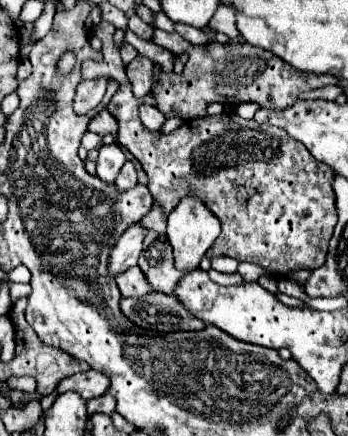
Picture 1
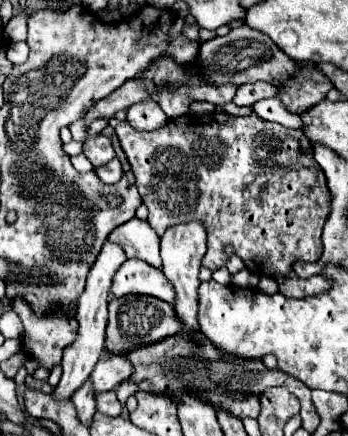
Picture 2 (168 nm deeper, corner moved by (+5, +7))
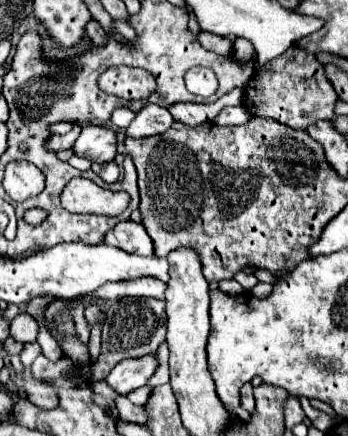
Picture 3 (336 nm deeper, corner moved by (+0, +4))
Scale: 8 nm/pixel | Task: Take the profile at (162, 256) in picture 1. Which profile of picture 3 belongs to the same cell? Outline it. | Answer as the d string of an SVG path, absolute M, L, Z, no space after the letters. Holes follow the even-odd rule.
M133 221L117 223L111 231L107 231L103 243L119 247L119 249L123 249L127 253L153 255L151 237L147 235L147 231L145 231L145 227L141 223L133 223Z

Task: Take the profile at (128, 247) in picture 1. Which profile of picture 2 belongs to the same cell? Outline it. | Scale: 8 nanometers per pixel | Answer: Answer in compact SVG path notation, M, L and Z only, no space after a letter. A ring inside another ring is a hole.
M106 240L106 244L102 246L100 256L96 258L96 262L94 262L94 266L90 270L90 276L86 280L86 290L84 290L84 294L78 300L78 308L76 308L78 336L76 336L74 344L70 344L70 348L66 348L66 352L64 352L64 358L62 358L64 374L60 378L60 384L52 392L52 398L56 402L70 400L74 396L74 392L80 386L84 386L84 382L88 380L90 372L94 370L94 364L102 358L104 330L106 330L106 320L108 320L108 294L110 294L110 288L112 288L112 278L114 278L116 270L120 268L120 264L124 260L126 260L126 252L118 244Z

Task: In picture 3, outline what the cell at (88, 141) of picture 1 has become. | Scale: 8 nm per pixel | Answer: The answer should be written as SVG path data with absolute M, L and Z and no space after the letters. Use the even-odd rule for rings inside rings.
M119 107L119 109L115 109L115 111L113 111L111 123L113 123L115 127L127 129L127 125L133 121L133 117L135 117L135 111L131 111L131 109L125 109L125 107Z

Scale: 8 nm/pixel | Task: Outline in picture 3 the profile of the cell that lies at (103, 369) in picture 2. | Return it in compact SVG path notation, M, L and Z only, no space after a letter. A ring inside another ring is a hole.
M143 355L137 359L125 359L113 367L113 371L107 375L107 383L121 395L127 395L133 389L139 389L147 385L149 377L157 369L157 357L155 355Z

